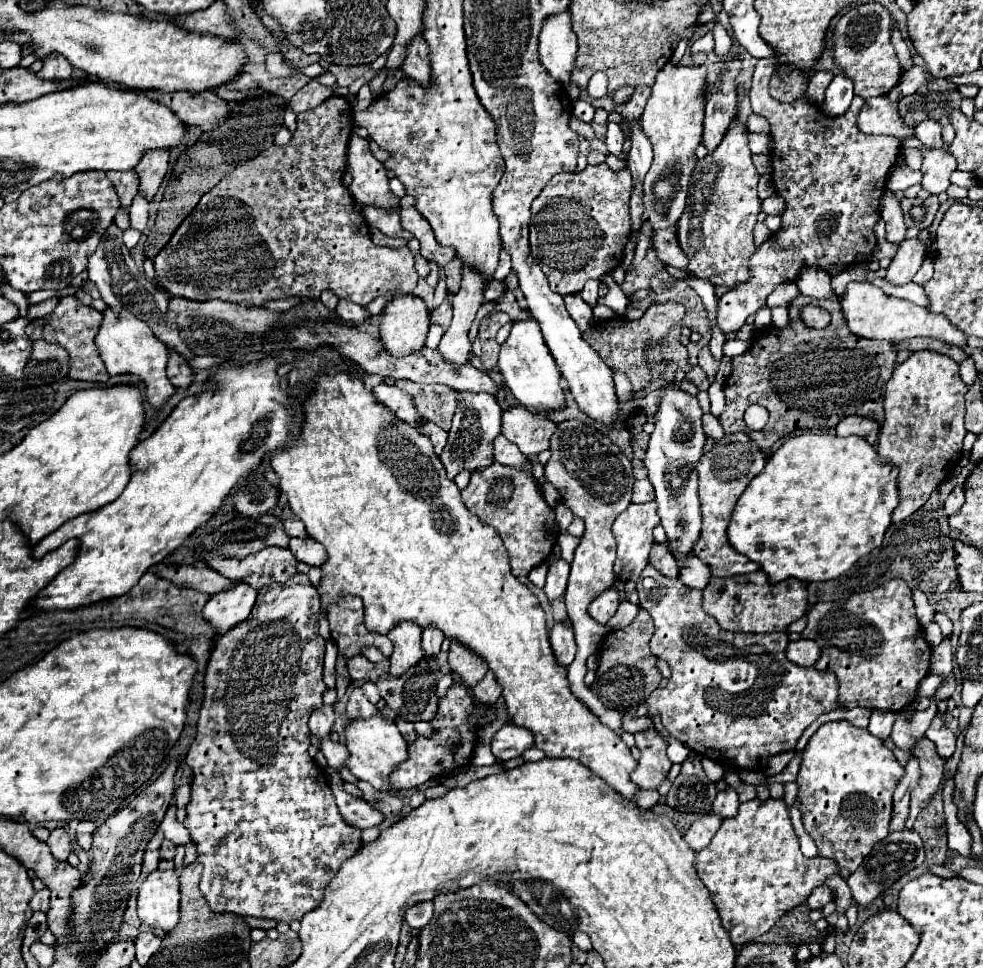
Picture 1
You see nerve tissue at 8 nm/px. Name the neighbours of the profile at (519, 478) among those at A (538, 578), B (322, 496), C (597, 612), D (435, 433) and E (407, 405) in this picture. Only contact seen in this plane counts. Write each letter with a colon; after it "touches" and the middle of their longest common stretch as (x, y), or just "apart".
A: touches (535, 566)
B: touches (493, 528)
C: apart
D: apart
E: apart

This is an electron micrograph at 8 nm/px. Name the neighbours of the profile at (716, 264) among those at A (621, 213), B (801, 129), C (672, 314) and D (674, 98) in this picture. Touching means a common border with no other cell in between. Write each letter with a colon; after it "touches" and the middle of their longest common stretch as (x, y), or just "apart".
A: apart
B: touches (749, 270)
C: apart
D: touches (686, 192)

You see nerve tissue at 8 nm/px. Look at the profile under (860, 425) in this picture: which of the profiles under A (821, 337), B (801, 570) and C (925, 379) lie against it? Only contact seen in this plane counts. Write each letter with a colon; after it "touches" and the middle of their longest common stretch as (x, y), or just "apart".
A: touches (857, 415)
B: touches (856, 435)
C: touches (878, 435)

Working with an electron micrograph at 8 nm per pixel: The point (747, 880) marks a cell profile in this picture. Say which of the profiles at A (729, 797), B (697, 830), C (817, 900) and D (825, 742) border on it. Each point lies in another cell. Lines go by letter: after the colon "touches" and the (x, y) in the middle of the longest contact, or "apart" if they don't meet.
A: touches (736, 814)
B: touches (711, 837)
C: touches (813, 889)
D: touches (831, 860)

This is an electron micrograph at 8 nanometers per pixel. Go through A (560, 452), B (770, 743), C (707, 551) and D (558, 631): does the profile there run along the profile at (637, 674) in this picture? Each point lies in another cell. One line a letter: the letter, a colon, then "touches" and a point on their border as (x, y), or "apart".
A: touches (603, 703)
B: touches (653, 631)
C: apart
D: apart

